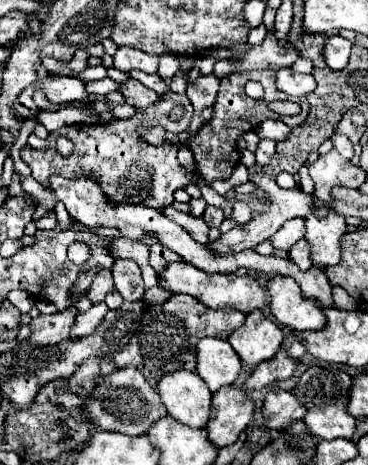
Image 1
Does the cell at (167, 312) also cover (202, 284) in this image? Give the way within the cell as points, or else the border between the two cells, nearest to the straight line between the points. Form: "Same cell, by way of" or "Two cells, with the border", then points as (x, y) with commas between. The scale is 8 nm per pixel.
Two cells, with the border (173, 294), (191, 295), (210, 309), (218, 310), (232, 307), (232, 309), (238, 309), (238, 311), (246, 314)

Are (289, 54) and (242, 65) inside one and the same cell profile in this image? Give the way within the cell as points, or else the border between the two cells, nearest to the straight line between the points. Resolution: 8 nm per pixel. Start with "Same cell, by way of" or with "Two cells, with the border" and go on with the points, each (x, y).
Same cell, by way of (289, 55)

